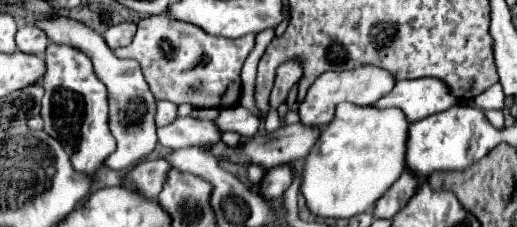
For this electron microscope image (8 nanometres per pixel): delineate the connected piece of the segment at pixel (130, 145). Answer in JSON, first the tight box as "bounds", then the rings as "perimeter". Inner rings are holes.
{"bounds":[31,18,157,170],"perimeter":[[[53,18],[53,20],[43,20],[43,22],[31,22],[37,28],[45,30],[49,40],[55,44],[67,44],[83,54],[87,54],[95,66],[97,78],[107,86],[109,92],[109,128],[111,134],[117,140],[117,150],[105,158],[105,166],[111,170],[129,170],[133,168],[139,160],[143,160],[147,154],[153,152],[157,146],[157,128],[155,128],[155,114],[157,114],[157,100],[151,94],[149,86],[143,80],[141,68],[135,60],[121,60],[117,58],[111,48],[107,46],[105,38],[85,24],[71,20],[71,18]]]}

